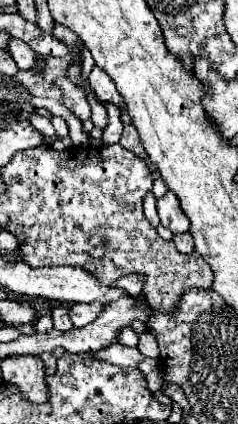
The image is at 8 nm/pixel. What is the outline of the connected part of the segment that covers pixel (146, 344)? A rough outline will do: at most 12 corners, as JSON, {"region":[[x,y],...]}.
{"region":[[150,331],[140,335],[138,351],[148,357],[158,357],[158,345]]}

